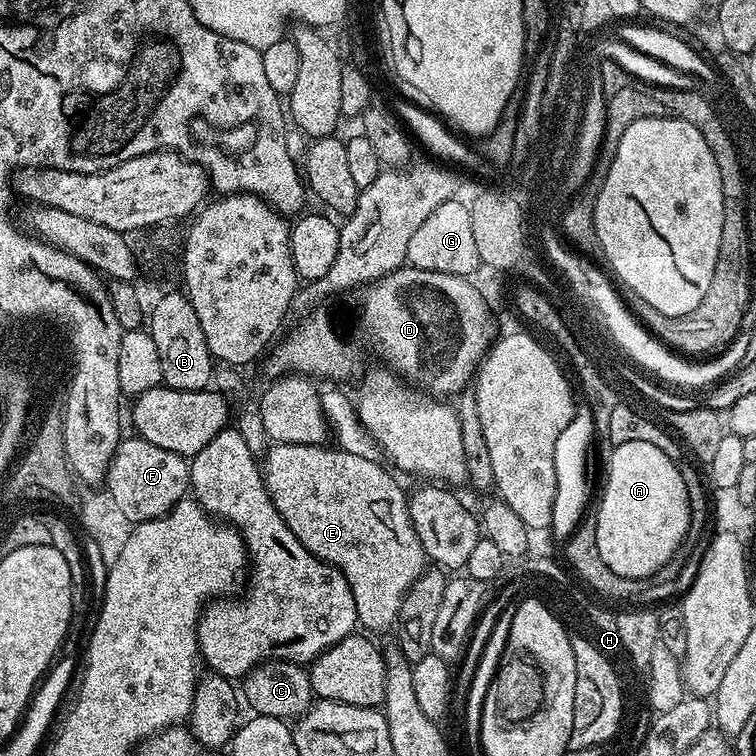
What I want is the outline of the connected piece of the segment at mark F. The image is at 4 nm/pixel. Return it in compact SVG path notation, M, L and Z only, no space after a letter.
M139 438L121 439L118 450L108 467L106 489L115 504L134 525L166 515L190 488L190 464L174 450L162 450L154 442Z

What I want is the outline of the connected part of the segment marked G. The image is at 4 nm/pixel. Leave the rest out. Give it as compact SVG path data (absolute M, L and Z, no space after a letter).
M453 198L442 202L434 214L430 214L418 230L414 230L414 235L410 237L410 246L406 246L408 255L407 263L418 270L434 270L438 274L454 274L455 276L475 277L475 272L482 268L478 245L474 242L474 230L470 227L469 205L460 201L460 198Z

